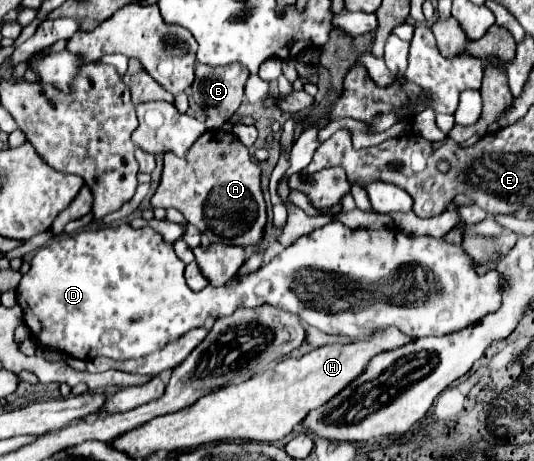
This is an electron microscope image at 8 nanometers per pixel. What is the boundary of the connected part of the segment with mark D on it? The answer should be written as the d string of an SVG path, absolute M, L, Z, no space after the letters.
M123 223L117 227L85 229L65 239L53 239L35 253L31 269L17 285L17 305L23 311L23 323L29 327L29 333L39 347L81 361L95 357L139 359L177 341L187 331L205 325L207 319L215 321L223 315L231 315L239 307L255 309L273 305L335 337L363 339L369 337L371 331L393 325L401 327L405 335L419 339L425 335L461 331L501 305L495 269L489 271L489 275L477 277L473 275L473 259L465 255L459 245L425 235L403 235L393 227L349 229L341 223L325 225L299 237L257 271L237 275L235 281L221 287L209 285L199 293L187 287L183 271L185 263L175 255L173 245L151 227L133 229L129 223Z

